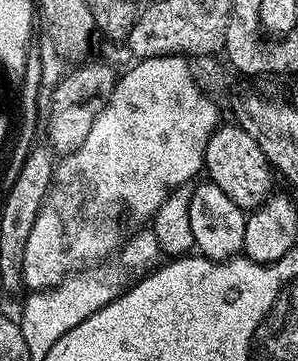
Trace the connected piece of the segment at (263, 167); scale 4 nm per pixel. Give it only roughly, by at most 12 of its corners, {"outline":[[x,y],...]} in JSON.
{"outline":[[236,124],[207,140],[203,170],[246,212],[262,206],[275,174]]}

